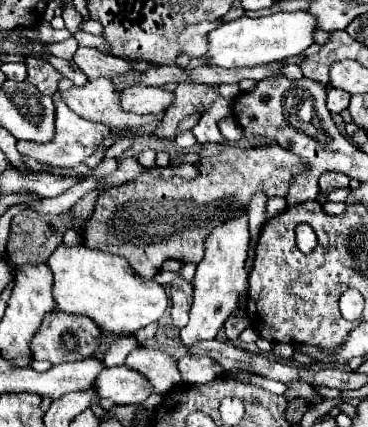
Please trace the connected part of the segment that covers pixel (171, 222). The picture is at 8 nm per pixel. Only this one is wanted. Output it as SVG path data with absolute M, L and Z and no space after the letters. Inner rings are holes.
M211 144L211 146L203 146L199 154L201 154L199 176L191 182L179 176L161 180L161 178L153 178L151 174L141 174L123 186L103 190L95 200L93 216L87 222L87 228L81 236L83 244L89 248L97 248L97 250L127 258L131 268L143 278L153 278L159 272L161 264L169 258L199 264L205 256L205 238L215 226L227 220L233 220L241 214L247 214L249 200L253 198L255 192L263 190L267 198L273 198L273 196L285 198L291 180L307 168L307 162L303 158L291 154L289 150L283 150L277 144L267 148L251 148L251 150L233 148L225 144Z

